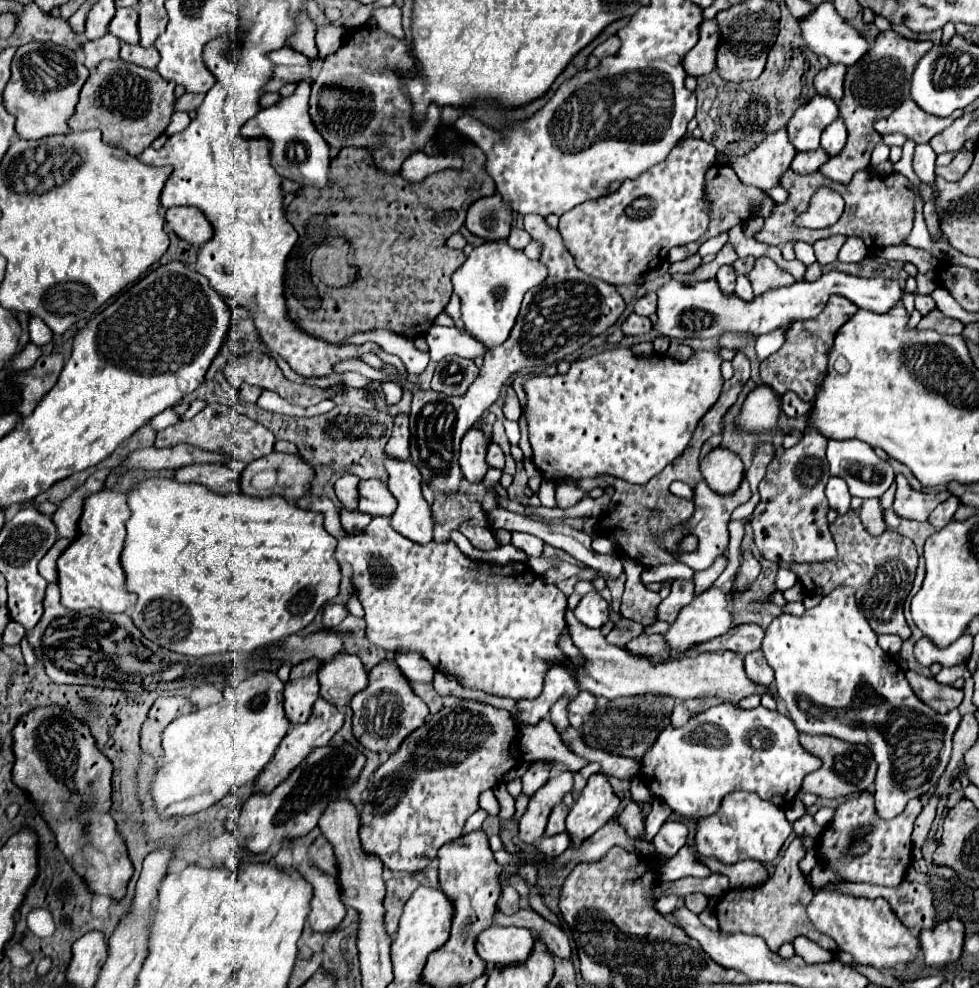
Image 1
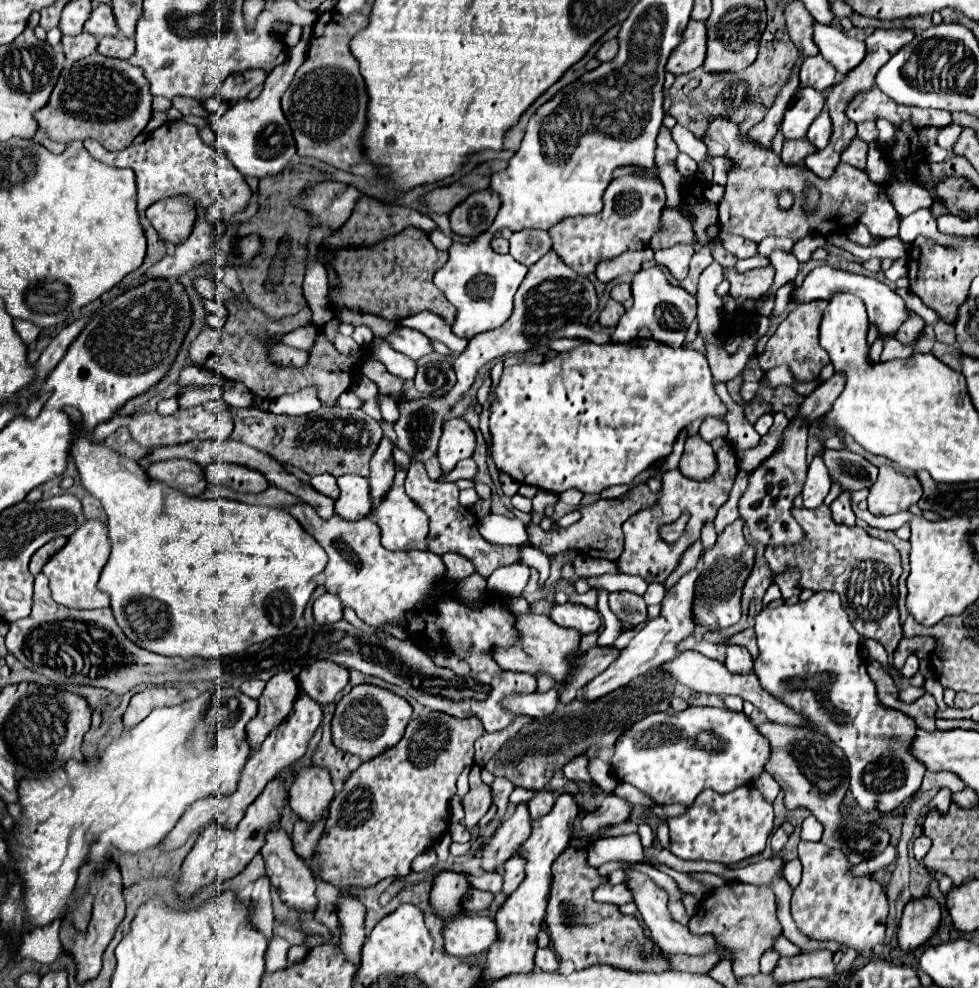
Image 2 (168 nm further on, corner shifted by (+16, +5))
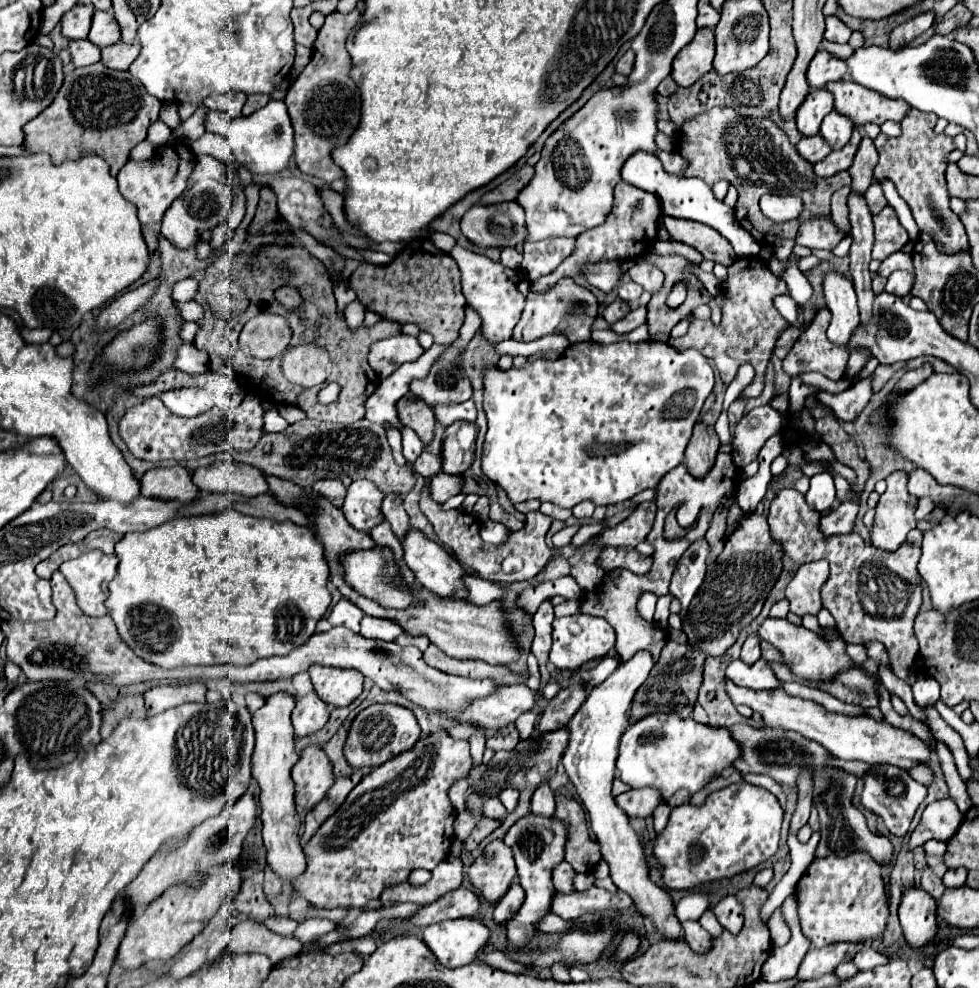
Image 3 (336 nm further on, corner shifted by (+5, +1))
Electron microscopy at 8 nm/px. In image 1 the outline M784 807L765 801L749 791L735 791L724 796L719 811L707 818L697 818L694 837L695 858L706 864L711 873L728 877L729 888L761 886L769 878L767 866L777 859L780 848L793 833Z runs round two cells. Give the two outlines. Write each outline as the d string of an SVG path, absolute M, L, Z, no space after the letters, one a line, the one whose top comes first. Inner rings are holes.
M749 791L732 792L724 796L719 811L696 819L693 848L703 857L716 857L725 865L753 860L768 866L777 859L780 848L793 833L793 825L787 821L783 808Z
M695 852L695 858L698 862L706 864L711 873L718 873L728 877L729 888L746 888L761 886L769 878L768 867L762 863L753 860L740 861L733 865L725 865L718 861L716 857L703 857Z

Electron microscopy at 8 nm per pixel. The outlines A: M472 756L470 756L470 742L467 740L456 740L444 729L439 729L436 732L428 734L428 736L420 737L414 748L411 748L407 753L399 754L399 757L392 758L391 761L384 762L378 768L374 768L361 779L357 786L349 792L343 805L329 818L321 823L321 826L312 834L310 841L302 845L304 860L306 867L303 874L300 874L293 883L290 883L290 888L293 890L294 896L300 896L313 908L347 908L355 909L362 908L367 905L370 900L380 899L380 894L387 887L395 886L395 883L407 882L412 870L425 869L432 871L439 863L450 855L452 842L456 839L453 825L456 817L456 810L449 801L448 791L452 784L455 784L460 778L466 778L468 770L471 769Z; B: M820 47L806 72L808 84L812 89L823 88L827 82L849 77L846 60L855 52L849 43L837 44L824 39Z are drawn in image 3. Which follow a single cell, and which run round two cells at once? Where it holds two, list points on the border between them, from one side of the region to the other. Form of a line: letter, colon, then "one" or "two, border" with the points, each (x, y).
A: one
B: two, border (821, 48), (833, 53), (845, 61)

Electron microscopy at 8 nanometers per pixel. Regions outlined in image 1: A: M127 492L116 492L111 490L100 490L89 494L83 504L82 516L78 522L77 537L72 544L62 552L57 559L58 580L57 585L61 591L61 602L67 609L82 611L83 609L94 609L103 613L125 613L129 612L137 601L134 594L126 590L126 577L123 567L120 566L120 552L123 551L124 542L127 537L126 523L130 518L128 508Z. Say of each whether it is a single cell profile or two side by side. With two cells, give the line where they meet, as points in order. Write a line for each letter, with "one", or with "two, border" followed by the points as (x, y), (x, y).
A: one

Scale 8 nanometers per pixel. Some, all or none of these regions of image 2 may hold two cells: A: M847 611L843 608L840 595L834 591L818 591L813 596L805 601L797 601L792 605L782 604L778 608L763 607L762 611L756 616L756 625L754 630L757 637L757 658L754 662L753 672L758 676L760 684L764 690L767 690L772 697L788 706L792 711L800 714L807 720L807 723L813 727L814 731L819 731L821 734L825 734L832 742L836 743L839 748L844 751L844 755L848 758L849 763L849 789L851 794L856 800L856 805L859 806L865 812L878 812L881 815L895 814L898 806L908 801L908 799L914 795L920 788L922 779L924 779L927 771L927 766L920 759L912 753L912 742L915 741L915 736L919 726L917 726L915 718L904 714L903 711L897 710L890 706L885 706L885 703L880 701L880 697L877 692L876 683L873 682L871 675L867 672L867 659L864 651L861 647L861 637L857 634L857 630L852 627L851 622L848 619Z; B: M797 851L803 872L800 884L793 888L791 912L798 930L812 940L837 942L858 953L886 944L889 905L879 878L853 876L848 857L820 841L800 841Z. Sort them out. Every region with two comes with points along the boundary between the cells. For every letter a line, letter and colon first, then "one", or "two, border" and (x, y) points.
A: one
B: one

